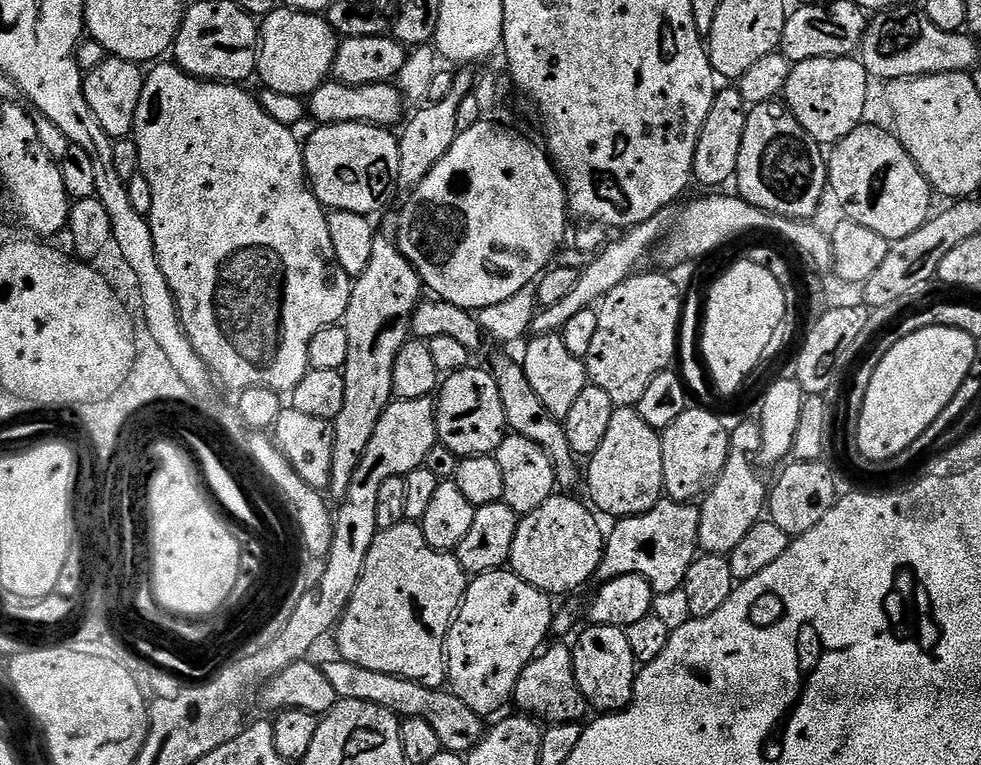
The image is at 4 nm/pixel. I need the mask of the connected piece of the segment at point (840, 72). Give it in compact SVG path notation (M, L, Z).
M827 56L795 65L782 96L794 118L806 130L806 134L821 146L832 146L836 141L846 138L846 134L859 128L865 119L868 84L870 85L869 74L859 59Z

